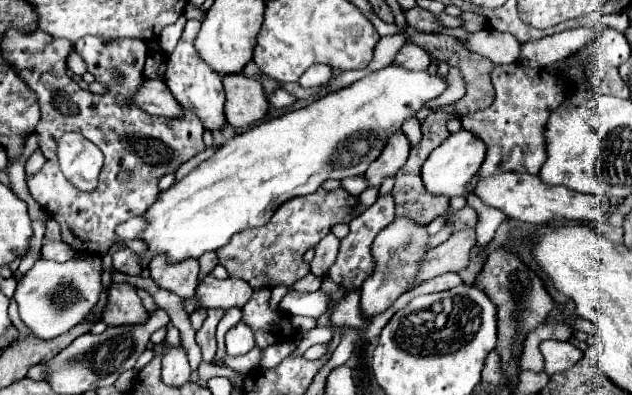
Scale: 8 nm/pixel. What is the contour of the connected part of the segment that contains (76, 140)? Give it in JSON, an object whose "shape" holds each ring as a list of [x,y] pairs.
{"shape":[[[65,133],[59,139],[59,167],[75,187],[93,191],[103,167],[103,153],[79,133]]]}

